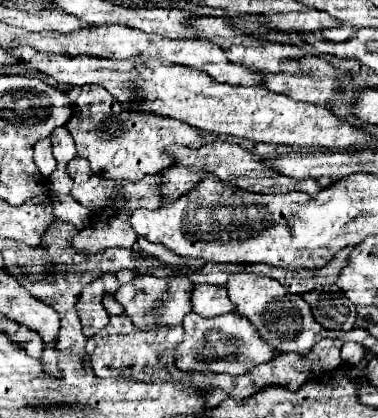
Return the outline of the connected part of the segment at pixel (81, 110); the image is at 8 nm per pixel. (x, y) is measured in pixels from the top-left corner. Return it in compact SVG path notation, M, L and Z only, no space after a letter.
M95 84L81 88L75 106L75 114L79 116L73 116L67 122L67 128L77 144L77 156L87 158L95 174L111 180L137 182L145 174L163 172L169 164L173 164L173 156L167 154L167 146L171 144L191 148L205 144L205 134L201 134L201 130L165 116L133 110L127 104L111 100L109 92L105 88L97 88Z

